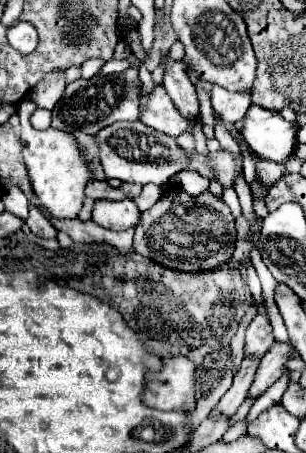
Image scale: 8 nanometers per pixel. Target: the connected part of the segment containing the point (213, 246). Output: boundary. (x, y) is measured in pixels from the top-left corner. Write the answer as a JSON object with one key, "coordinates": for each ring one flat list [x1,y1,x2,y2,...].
{"coordinates":[[205,192,197,198,189,194,165,194,161,200,143,212,143,218,135,226,135,238,133,238,133,250,145,258,151,258,163,266,171,266,175,270,209,270,215,266,221,266,227,262,235,248,235,222,231,218,229,206,215,198,213,194]]}

